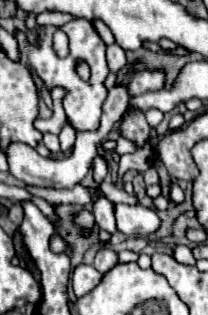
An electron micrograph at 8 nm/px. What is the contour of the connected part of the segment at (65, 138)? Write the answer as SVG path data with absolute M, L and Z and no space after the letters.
M66 124L59 134L60 148L62 148L62 152L66 152L66 150L72 148L74 138L76 138L76 130L74 130L70 124Z

